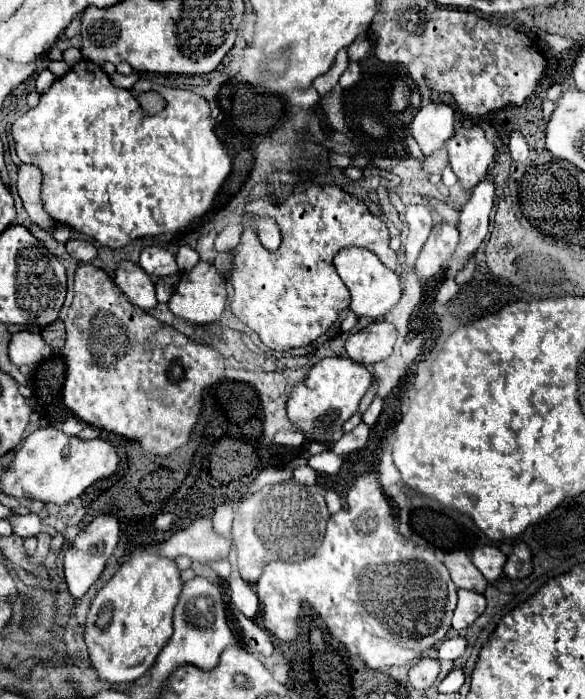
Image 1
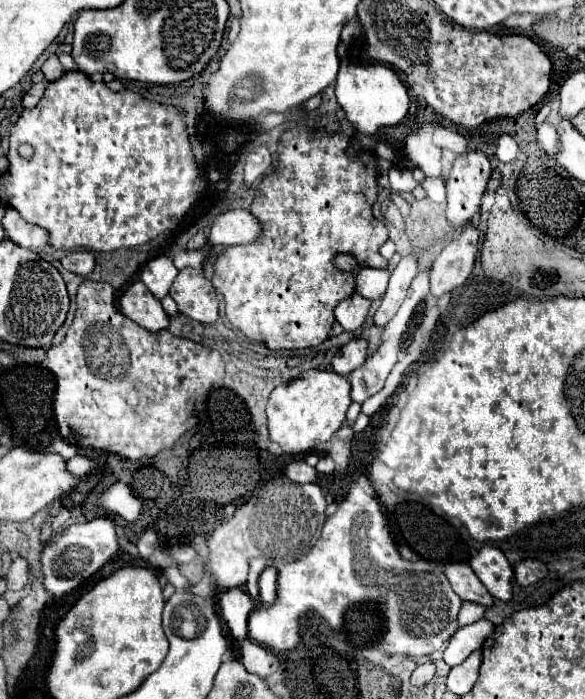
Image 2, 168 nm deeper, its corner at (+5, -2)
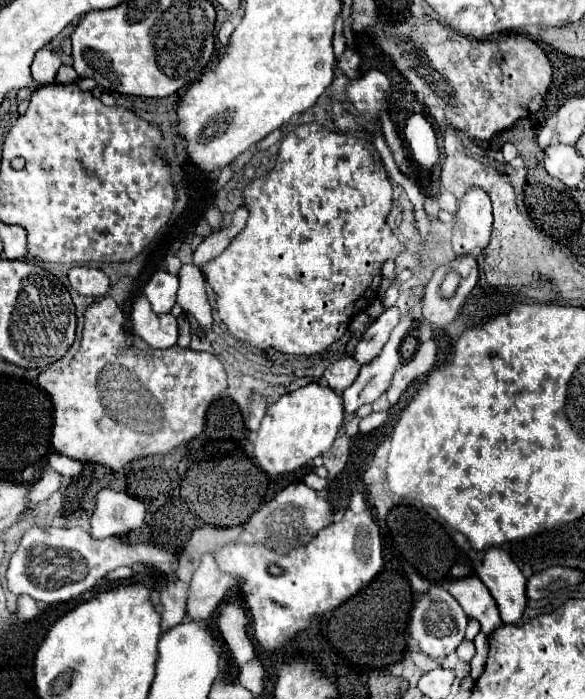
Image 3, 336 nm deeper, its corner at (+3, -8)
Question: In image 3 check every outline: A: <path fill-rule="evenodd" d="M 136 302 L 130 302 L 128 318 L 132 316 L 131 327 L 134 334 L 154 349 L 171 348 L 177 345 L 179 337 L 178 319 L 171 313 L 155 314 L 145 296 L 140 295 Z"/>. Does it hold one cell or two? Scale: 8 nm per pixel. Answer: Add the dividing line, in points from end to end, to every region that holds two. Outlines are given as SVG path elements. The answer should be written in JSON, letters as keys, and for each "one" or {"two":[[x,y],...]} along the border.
{"A":"one"}

